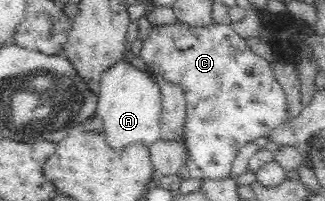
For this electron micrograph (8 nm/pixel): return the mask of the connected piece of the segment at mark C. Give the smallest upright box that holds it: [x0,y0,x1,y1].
[140,21,288,180]

